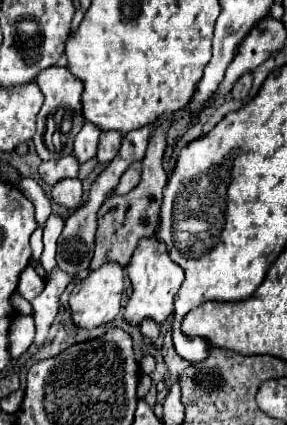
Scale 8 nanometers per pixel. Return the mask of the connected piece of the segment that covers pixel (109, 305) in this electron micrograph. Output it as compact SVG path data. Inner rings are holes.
M106 262L100 266L100 270L94 270L88 278L80 280L72 294L70 294L70 308L72 308L72 320L80 328L96 328L100 324L110 322L120 312L124 292L124 268L116 266L116 262Z

